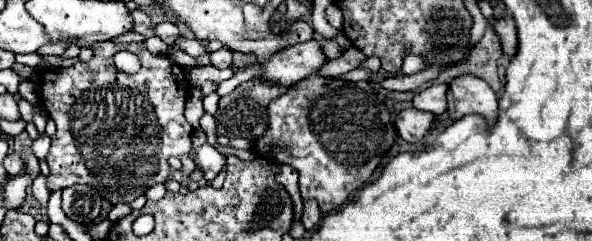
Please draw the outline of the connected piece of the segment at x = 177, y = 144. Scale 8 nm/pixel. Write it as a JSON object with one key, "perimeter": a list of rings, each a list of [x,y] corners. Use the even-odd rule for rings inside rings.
{"perimeter":[[[104,42],[94,48],[90,62],[76,62],[72,68],[60,72],[46,72],[40,86],[40,98],[46,112],[56,122],[56,134],[46,154],[46,162],[50,166],[48,190],[56,192],[74,184],[90,184],[114,206],[120,202],[130,204],[134,198],[146,194],[146,190],[156,182],[166,182],[170,178],[178,182],[188,180],[196,170],[196,164],[190,158],[194,128],[184,118],[188,86],[186,72],[170,60],[170,56],[154,56],[144,44]],[[120,50],[138,54],[142,68],[136,74],[122,74],[116,70],[112,58]],[[170,156],[176,156],[182,162],[182,170],[170,168]]]}

